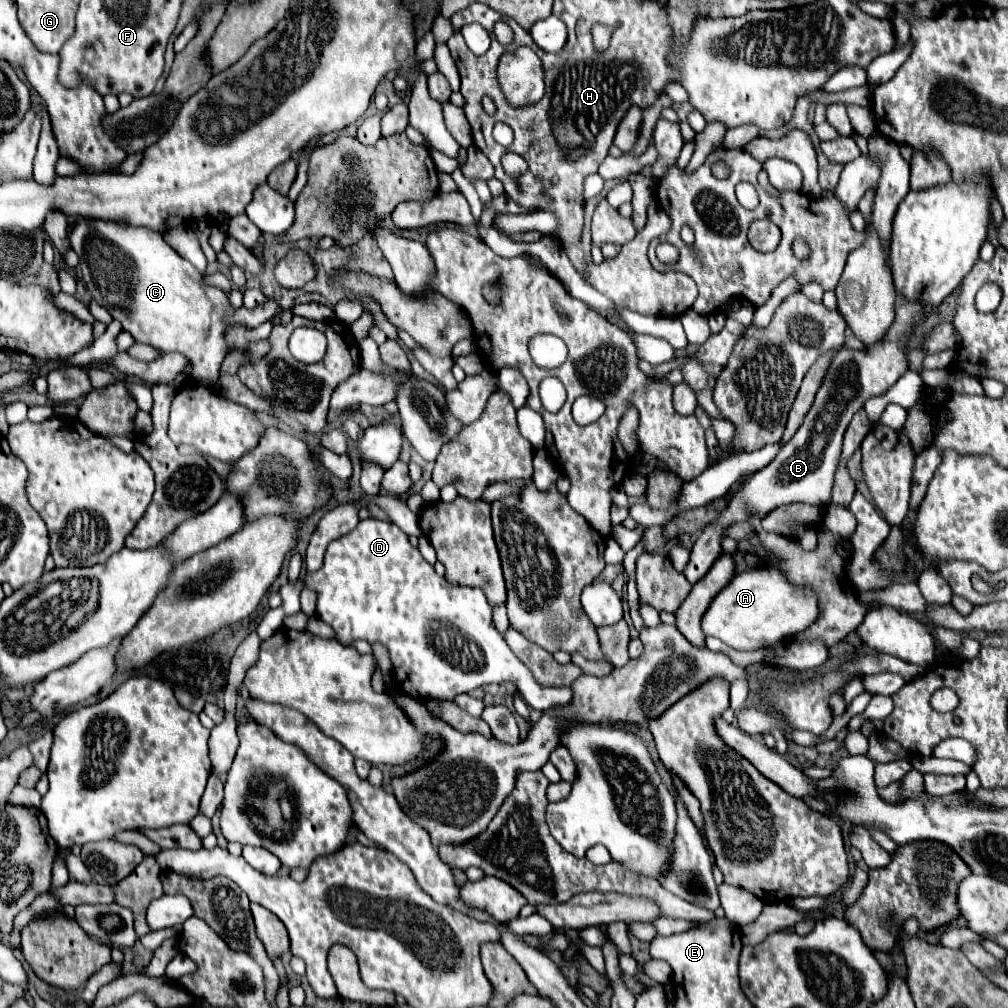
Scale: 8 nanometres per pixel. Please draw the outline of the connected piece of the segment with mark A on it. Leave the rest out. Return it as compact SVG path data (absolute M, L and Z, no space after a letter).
M748 568L718 592L702 618L702 630L706 636L716 636L736 650L760 650L806 630L816 616L818 602L812 592L792 588L778 568Z

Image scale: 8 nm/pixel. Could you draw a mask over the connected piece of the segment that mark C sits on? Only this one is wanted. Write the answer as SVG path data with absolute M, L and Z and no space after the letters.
M78 218L72 232L70 232L70 246L80 258L80 272L82 280L92 294L92 298L104 306L116 320L122 322L122 328L134 336L136 342L150 344L160 348L162 352L182 352L188 356L192 364L192 378L198 380L198 384L214 386L218 380L220 364L228 352L228 346L224 342L224 332L232 324L246 324L250 328L256 328L262 322L272 320L280 312L280 304L276 298L266 298L260 306L246 310L230 310L228 296L212 286L202 284L202 274L184 258L180 258L174 248L166 244L160 232L154 232L146 226L126 226L116 222L102 222L92 218Z

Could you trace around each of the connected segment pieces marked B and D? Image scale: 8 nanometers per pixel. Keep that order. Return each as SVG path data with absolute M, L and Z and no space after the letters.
M896 294L896 320L890 326L890 332L886 336L884 342L876 343L874 346L864 348L863 350L852 350L844 347L844 350L838 352L838 356L834 356L834 364L830 366L830 372L826 374L816 400L810 408L810 412L804 418L804 424L798 428L798 432L794 434L794 438L782 448L782 452L760 472L752 474L750 478L746 478L746 482L742 484L742 488L728 500L726 510L720 512L720 516L716 518L716 524L708 524L708 528L702 530L702 534L698 536L698 540L694 542L692 554L690 554L690 562L684 570L684 576L694 584L698 582L708 570L710 566L718 560L718 556L724 554L722 550L722 540L724 540L724 532L736 524L736 522L748 522L752 516L760 516L764 518L766 514L770 514L774 508L778 506L788 506L794 502L808 502L808 504L818 504L818 506L830 506L832 504L832 486L834 486L834 474L840 462L840 454L842 454L842 440L844 440L844 432L846 426L850 424L852 416L864 406L864 402L872 396L880 396L886 394L888 388L908 370L908 360L906 360L906 348L904 348L904 340L906 340L906 332L920 320L922 314L926 314L928 310L918 302L908 302L906 298L902 298L900 294Z
M362 520L350 534L330 542L322 568L304 574L304 586L316 592L316 616L332 626L340 644L352 646L352 642L356 640L366 640L370 644L380 642L382 646L386 646L396 688L402 688L402 692L410 698L452 700L456 694L472 692L492 682L512 680L524 702L528 702L536 710L546 712L556 704L568 704L572 700L572 690L568 686L544 688L532 678L530 670L514 656L506 640L494 628L492 608L480 588L448 584L422 558L418 548L408 542L406 532L402 532L392 522Z

